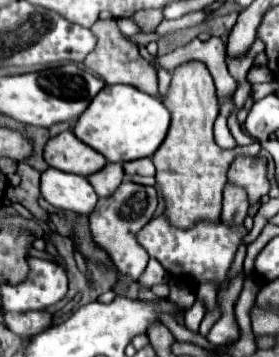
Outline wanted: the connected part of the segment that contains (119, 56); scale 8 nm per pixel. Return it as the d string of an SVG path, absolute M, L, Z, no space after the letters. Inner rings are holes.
M96 20L90 30L96 36L96 48L84 60L84 66L88 70L98 74L106 84L130 84L130 86L138 86L142 92L150 92L152 96L158 94L158 80L154 76L154 70L140 56L136 42L132 42L128 36L120 32L116 20Z

